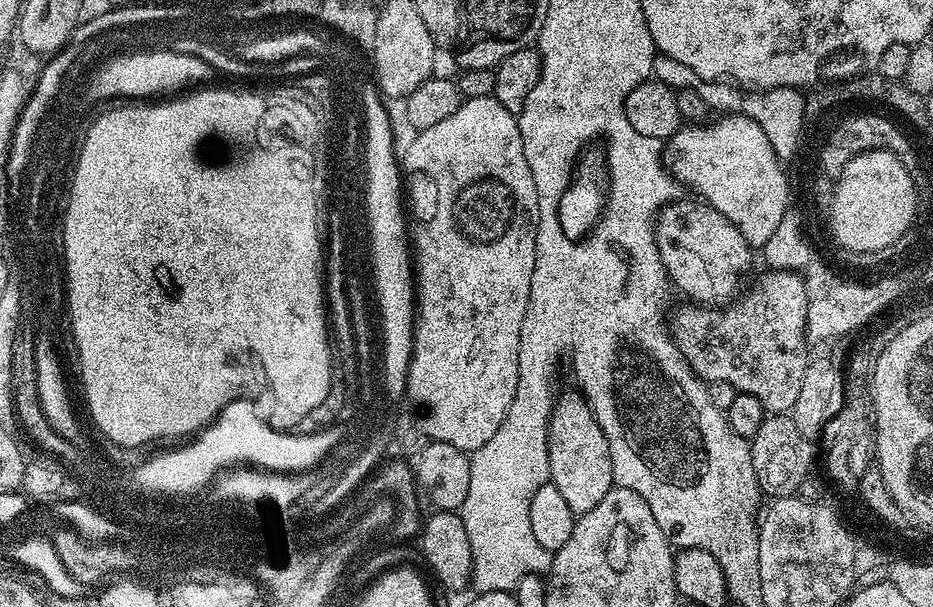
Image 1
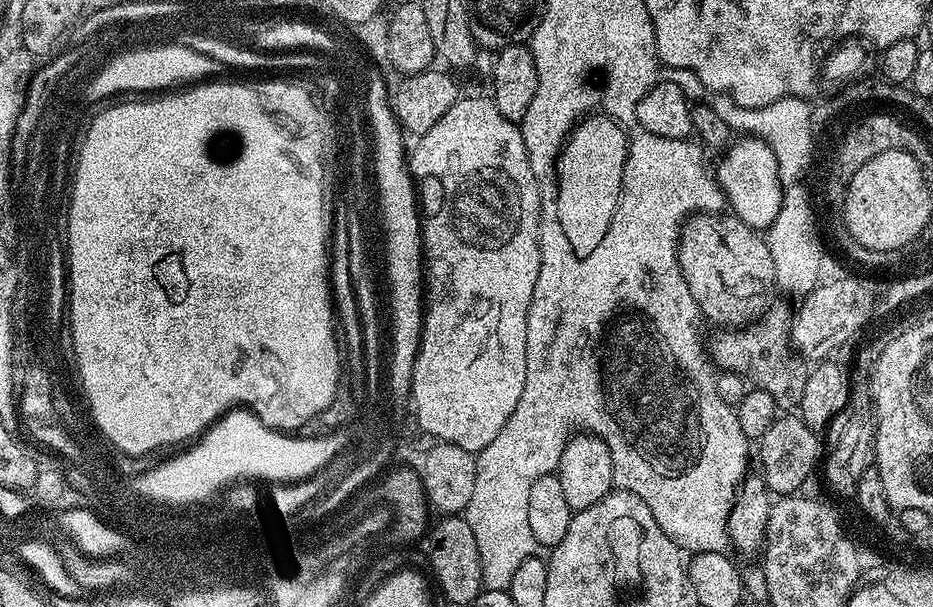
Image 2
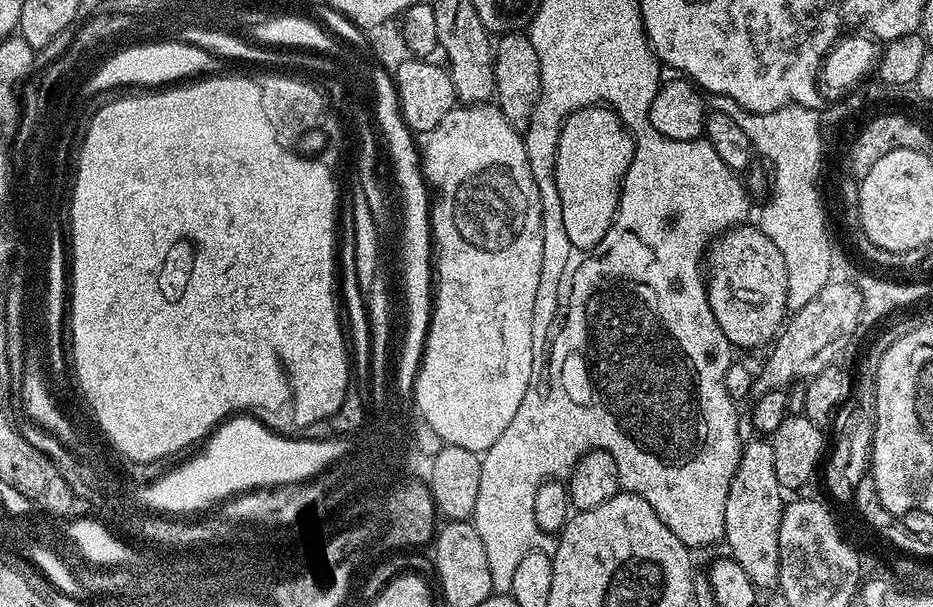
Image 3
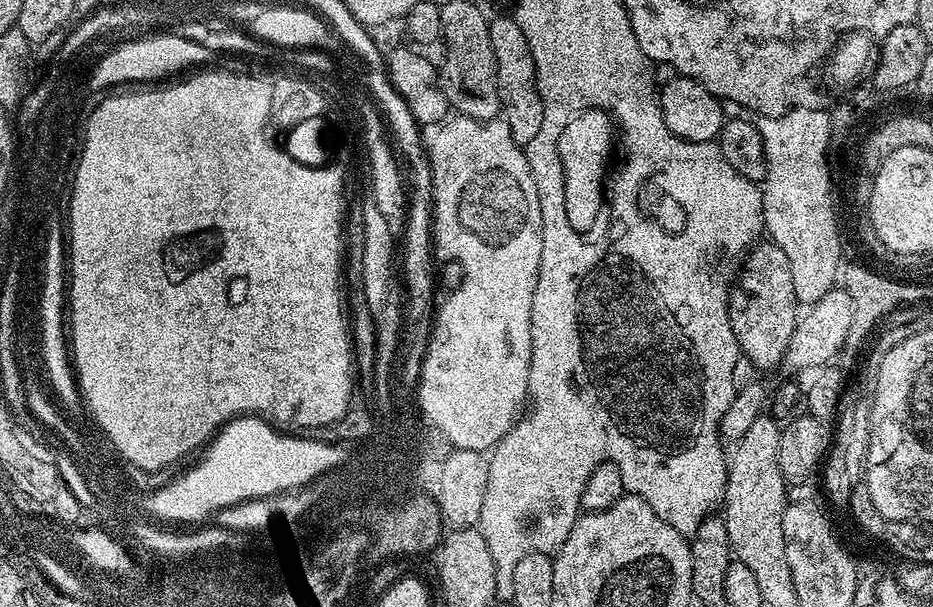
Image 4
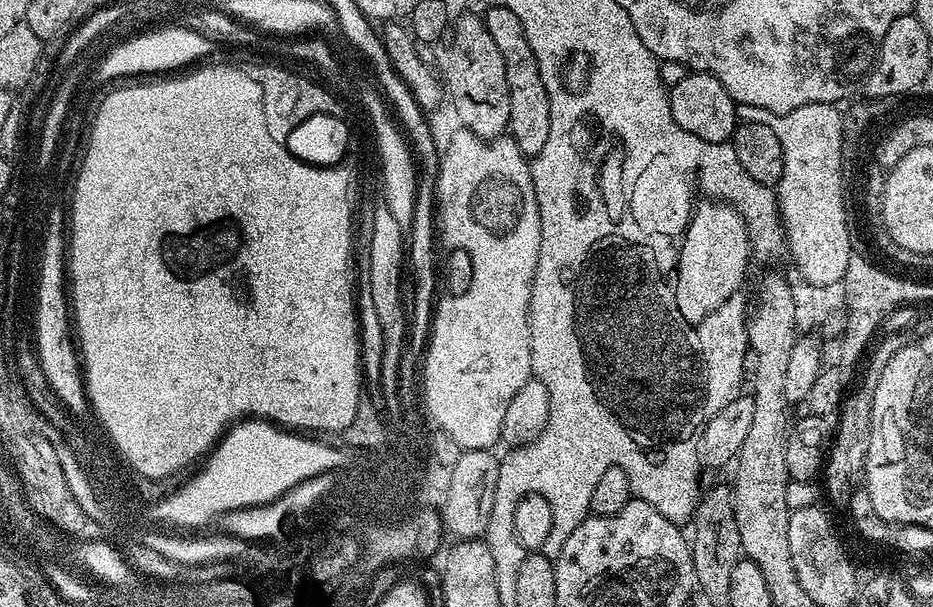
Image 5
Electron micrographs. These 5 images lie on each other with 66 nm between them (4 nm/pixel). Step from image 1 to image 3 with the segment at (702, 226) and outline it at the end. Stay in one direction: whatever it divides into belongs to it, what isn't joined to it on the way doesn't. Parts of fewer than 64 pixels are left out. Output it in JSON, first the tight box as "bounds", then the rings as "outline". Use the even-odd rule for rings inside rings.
{"bounds":[706,226,789,349],"outline":[[[737,226],[728,229],[727,232],[716,237],[712,241],[706,252],[706,287],[708,289],[708,301],[710,302],[710,310],[714,310],[714,318],[718,322],[718,326],[722,330],[722,334],[726,334],[726,338],[731,342],[733,349],[740,348],[760,348],[771,345],[776,337],[780,335],[785,323],[786,317],[789,315],[788,310],[788,283],[786,282],[786,262],[782,259],[782,253],[779,252],[778,246],[774,246],[774,242],[770,242],[770,238],[766,238],[766,234],[759,226]]]}

